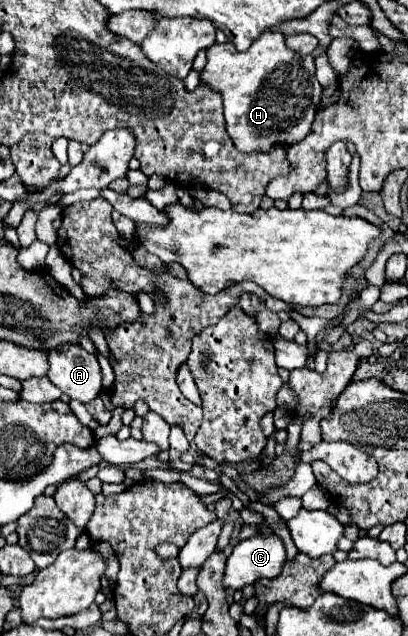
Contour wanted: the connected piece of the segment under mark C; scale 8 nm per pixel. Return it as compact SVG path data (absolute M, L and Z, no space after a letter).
M256 534L238 542L226 562L224 586L240 590L254 584L258 578L276 578L286 562L282 540L274 536Z

